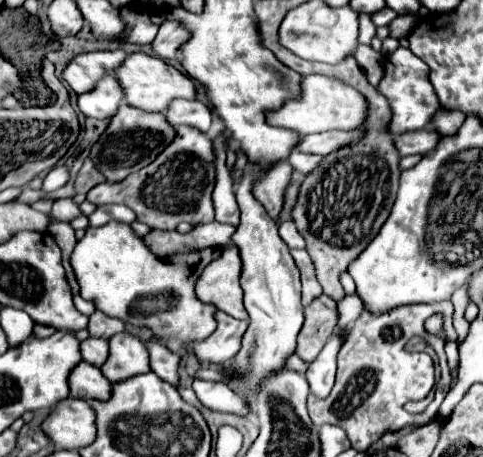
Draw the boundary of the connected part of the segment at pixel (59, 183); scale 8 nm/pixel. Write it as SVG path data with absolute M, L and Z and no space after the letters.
M57 165L57 167L53 167L53 169L47 173L47 177L43 179L43 191L55 191L55 189L63 187L63 185L67 183L67 179L69 179L67 169L65 169L63 165Z

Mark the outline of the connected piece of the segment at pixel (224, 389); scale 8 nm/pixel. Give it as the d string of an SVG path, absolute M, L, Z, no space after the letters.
M195 379L191 387L193 387L197 399L213 411L235 413L239 417L247 417L251 413L251 407L247 405L247 401L243 401L243 397L239 397L239 393L235 393L233 389L229 389L227 385L223 385L219 381Z

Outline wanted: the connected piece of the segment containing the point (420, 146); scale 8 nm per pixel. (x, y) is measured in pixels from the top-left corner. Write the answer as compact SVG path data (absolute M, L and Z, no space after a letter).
M429 127L419 129L419 131L411 131L411 133L401 133L401 135L395 135L395 149L399 151L401 157L423 155L437 145L439 137L441 135Z

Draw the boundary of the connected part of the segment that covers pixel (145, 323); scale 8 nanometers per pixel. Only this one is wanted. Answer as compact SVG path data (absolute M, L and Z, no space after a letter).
M109 221L103 227L85 231L85 237L77 241L71 253L71 267L83 299L93 299L97 309L109 317L119 317L137 327L149 327L165 339L163 343L171 351L179 351L193 339L209 337L215 329L215 307L195 297L195 281L205 265L219 255L219 249L201 249L159 259L149 253L143 239L137 237L129 225Z

